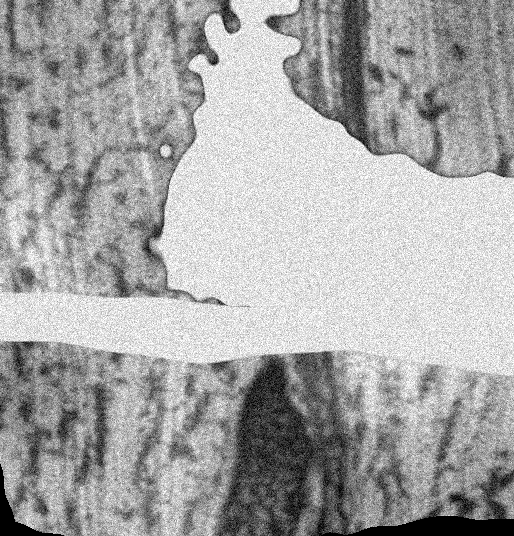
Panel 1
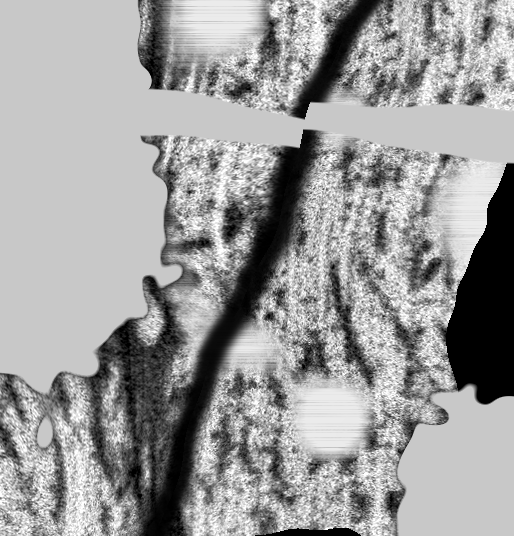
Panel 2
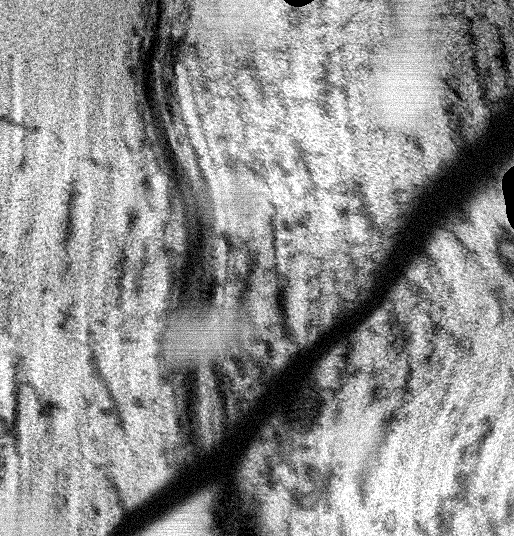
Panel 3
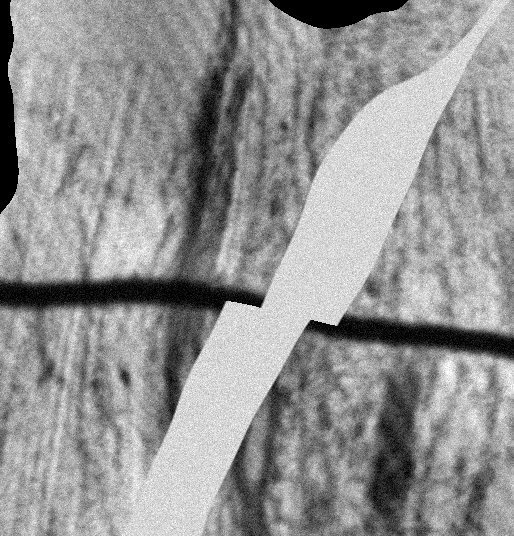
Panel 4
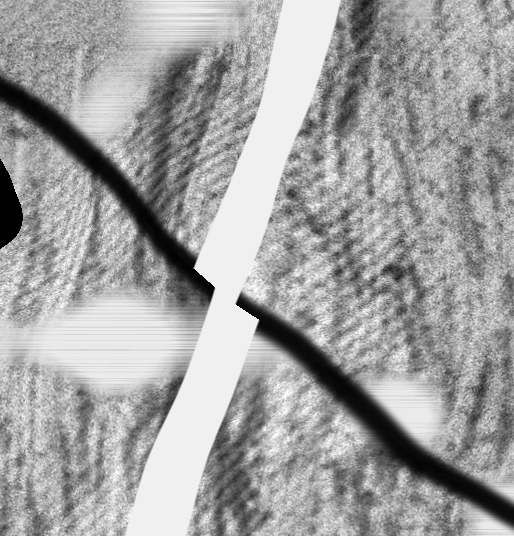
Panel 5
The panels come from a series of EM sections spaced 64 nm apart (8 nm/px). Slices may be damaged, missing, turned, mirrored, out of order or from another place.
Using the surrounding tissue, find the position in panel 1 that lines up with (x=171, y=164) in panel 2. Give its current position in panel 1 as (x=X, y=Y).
(x=318, y=53)

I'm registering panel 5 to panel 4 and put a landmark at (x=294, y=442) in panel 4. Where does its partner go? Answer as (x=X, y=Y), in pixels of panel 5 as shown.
(x=288, y=383)

